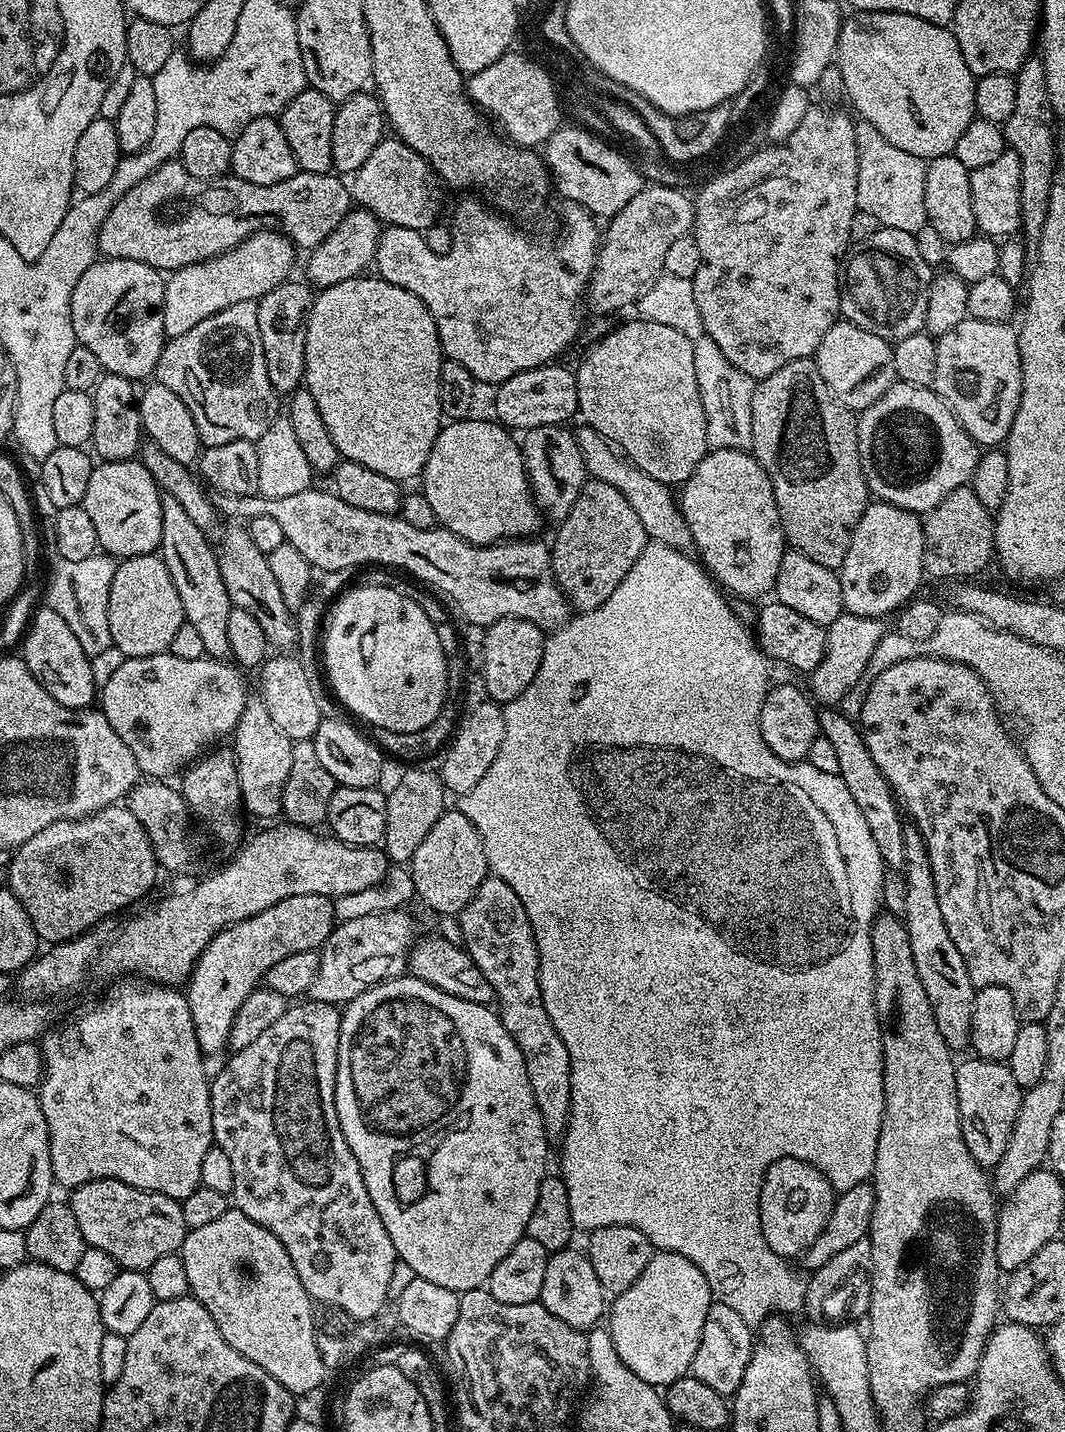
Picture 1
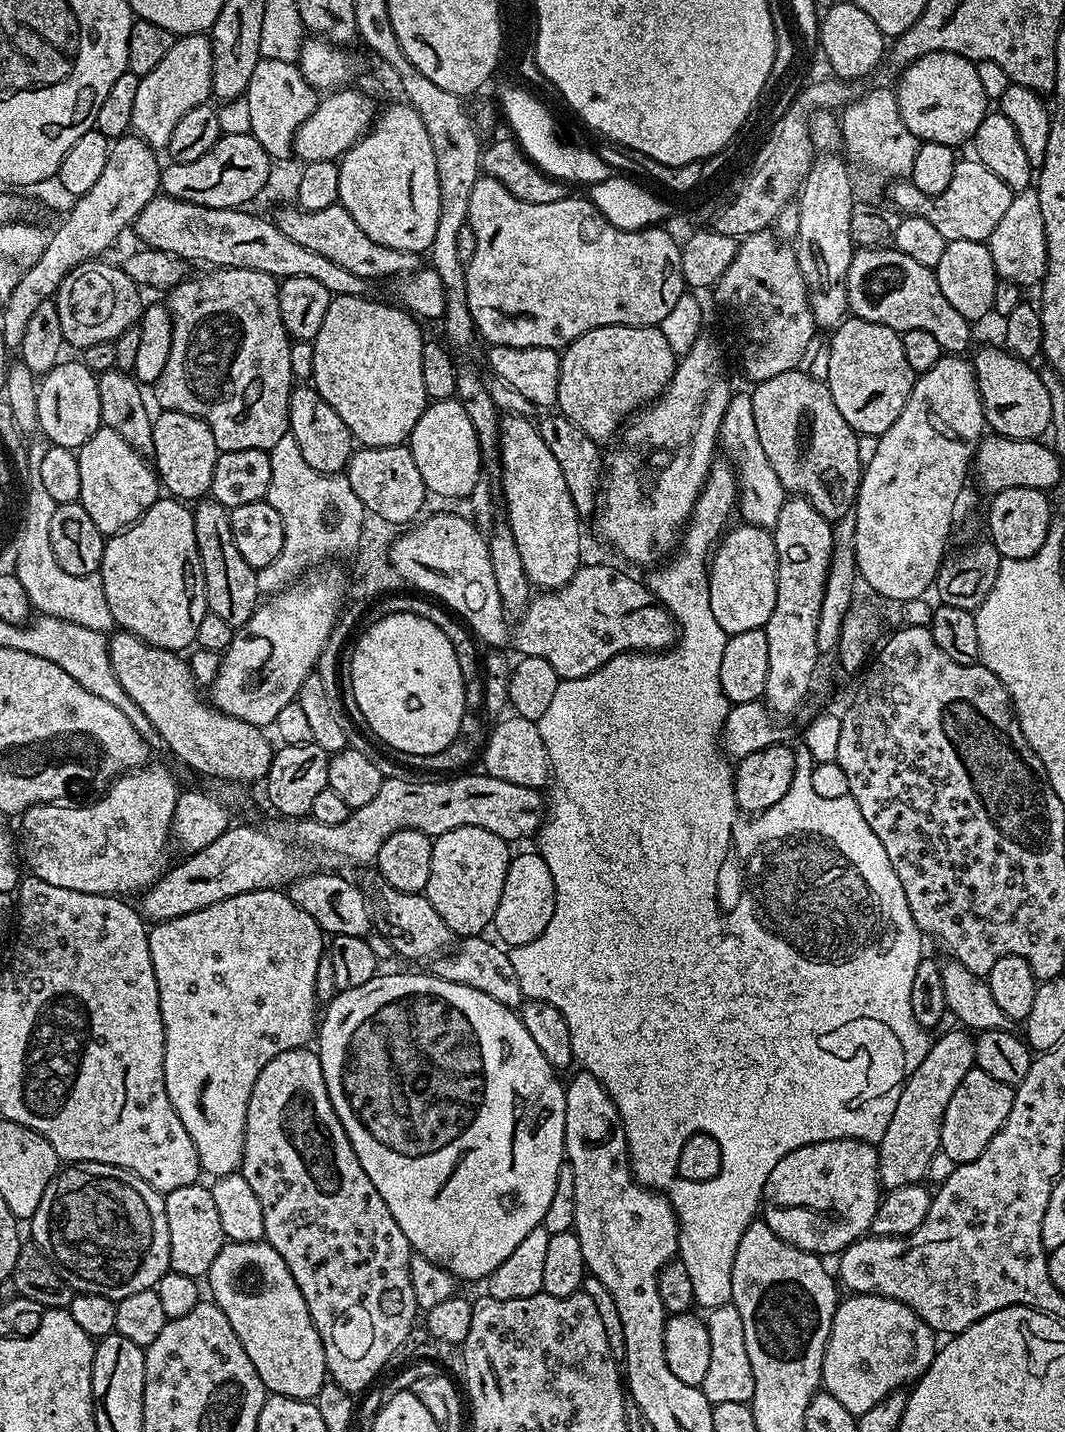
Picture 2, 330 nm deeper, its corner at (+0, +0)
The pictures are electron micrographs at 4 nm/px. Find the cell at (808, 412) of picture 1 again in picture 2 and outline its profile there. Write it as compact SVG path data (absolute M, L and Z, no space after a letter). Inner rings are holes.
M811 371L783 372L769 380L761 380L751 389L754 426L758 430L758 442L766 450L768 464L774 466L778 482L782 482L785 493L803 496L829 522L840 520L856 507L856 495L860 489L862 463L858 456L859 435L848 425L846 418L838 414L834 398L823 379L815 380Z

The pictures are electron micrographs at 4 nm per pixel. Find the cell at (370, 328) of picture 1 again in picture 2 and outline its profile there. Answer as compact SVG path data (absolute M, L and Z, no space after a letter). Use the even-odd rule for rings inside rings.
M333 296L326 318L322 318L322 330L318 330L315 340L311 341L314 370L310 380L318 394L334 406L338 418L346 422L357 445L385 448L404 444L429 406L426 385L422 383L422 350L426 337L420 333L421 325L411 312L395 303L379 304L372 299L368 296Z

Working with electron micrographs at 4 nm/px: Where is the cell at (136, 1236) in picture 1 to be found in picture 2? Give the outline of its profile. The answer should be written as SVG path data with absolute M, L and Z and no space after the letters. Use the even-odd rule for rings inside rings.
M72 1162L61 1167L50 1182L50 1186L46 1186L46 1194L42 1194L42 1202L38 1202L38 1210L30 1217L30 1224L33 1224L31 1243L42 1249L65 1273L73 1272L80 1279L79 1291L102 1294L106 1298L118 1301L122 1298L130 1298L130 1294L138 1294L138 1290L155 1288L156 1283L170 1271L170 1230L166 1226L164 1196L155 1192L146 1181L125 1168L102 1162Z

